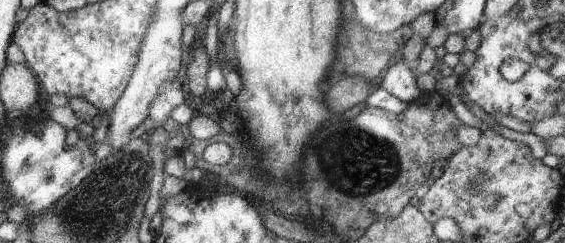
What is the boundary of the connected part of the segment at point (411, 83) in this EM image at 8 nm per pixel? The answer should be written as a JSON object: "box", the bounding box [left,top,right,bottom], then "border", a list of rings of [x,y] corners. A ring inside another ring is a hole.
{"box":[379,58,420,102],"border":[[[397,58],[393,65],[380,77],[379,87],[398,97],[401,101],[412,102],[420,94],[416,77],[405,60]]]}

